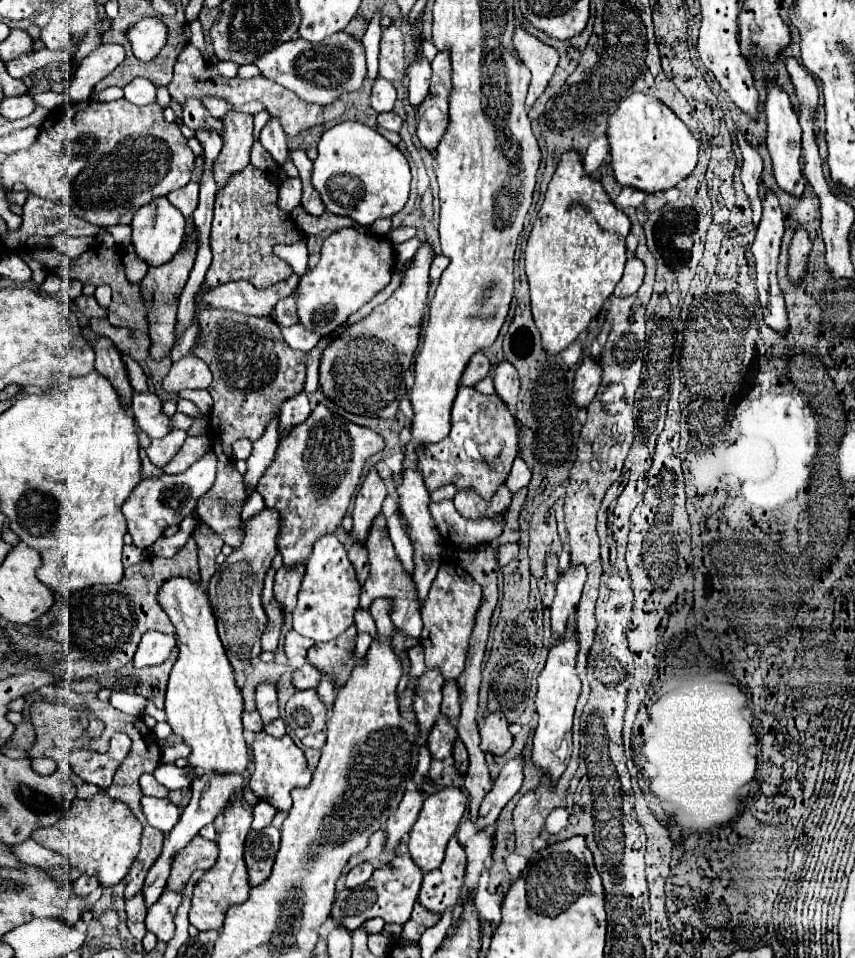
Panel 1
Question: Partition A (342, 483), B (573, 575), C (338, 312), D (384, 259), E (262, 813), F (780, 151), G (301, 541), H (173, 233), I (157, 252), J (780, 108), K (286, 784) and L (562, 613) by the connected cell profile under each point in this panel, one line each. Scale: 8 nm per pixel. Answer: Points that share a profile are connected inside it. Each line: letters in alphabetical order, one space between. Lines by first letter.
A G
B L
C D
E
F J
H I
K

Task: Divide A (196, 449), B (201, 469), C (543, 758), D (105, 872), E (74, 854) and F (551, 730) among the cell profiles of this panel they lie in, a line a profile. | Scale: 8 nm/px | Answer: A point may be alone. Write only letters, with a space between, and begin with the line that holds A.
A
B
C F
D E

